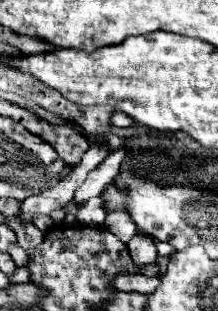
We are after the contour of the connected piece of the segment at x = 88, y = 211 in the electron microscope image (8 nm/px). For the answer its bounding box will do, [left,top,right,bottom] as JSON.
[77,197,105,225]

